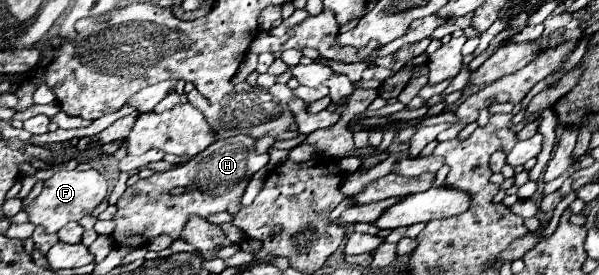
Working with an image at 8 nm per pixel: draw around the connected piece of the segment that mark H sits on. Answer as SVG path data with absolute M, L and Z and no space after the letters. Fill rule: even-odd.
M245 134L235 138L221 138L215 140L207 150L197 154L185 164L179 164L173 170L153 174L151 178L139 180L137 184L129 186L125 194L117 202L117 214L113 218L115 230L113 240L117 246L139 248L151 242L157 236L171 236L173 240L181 238L181 232L189 220L189 216L209 218L213 214L225 212L231 202L239 202L251 176L269 164L269 154L255 152L255 138ZM207 174L207 180L203 178ZM183 186L183 194L171 194L173 188Z

